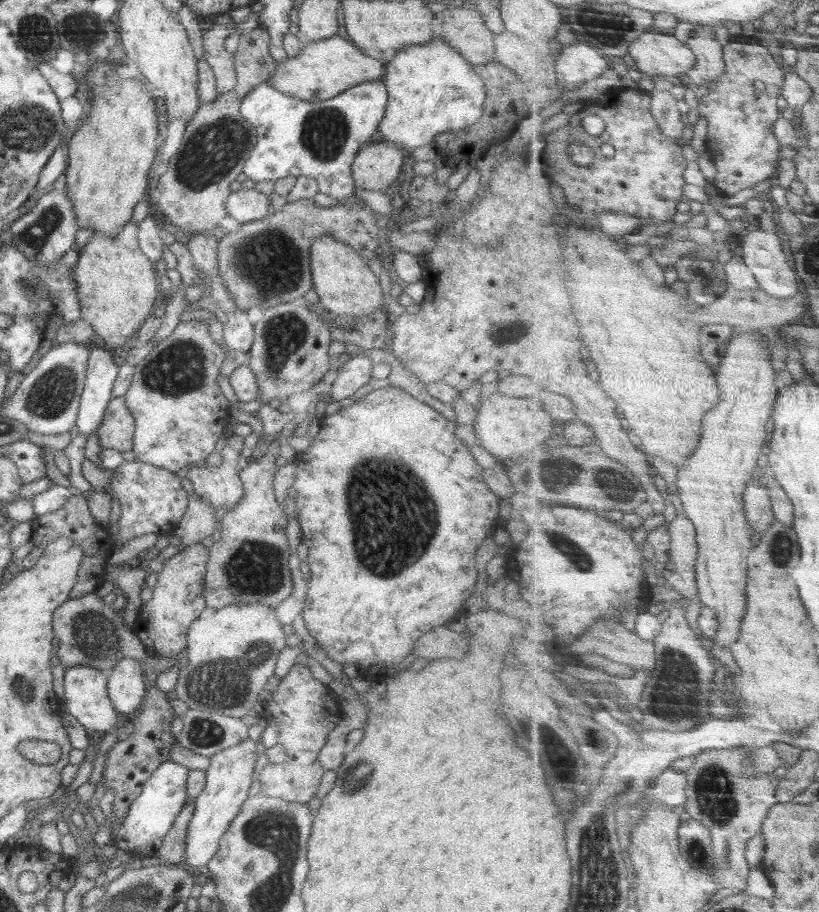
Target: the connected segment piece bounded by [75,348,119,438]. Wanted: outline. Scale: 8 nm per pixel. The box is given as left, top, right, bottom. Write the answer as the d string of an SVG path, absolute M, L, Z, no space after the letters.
M100 348L90 351L75 425L79 428L79 434L84 434L86 438L104 422L104 412L112 398L112 386L119 367L114 363L111 353Z

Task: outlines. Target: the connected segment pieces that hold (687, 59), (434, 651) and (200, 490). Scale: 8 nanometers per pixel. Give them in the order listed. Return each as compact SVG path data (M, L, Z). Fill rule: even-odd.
M653 30L643 34L632 43L629 52L636 60L636 68L643 74L652 74L660 81L660 74L665 76L681 75L699 64L699 57L687 43L675 34Z
M445 625L430 629L425 635L415 640L413 650L426 659L459 659L469 647L469 642L462 633L448 629Z
M226 443L220 454L222 463L217 467L195 465L186 476L192 482L195 493L213 506L215 514L218 509L228 511L236 507L245 493L239 477L239 451Z

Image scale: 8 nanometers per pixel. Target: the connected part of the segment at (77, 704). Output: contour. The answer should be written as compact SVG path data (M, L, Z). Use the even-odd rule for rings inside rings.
M86 665L67 667L64 671L64 697L61 705L66 706L66 710L88 731L97 733L117 731L117 710L107 691L107 679L108 675L104 672Z

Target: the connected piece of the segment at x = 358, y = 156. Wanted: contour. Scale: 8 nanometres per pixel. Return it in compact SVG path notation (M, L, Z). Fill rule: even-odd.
M390 142L368 144L355 154L351 166L355 186L393 196L402 164L400 146Z

